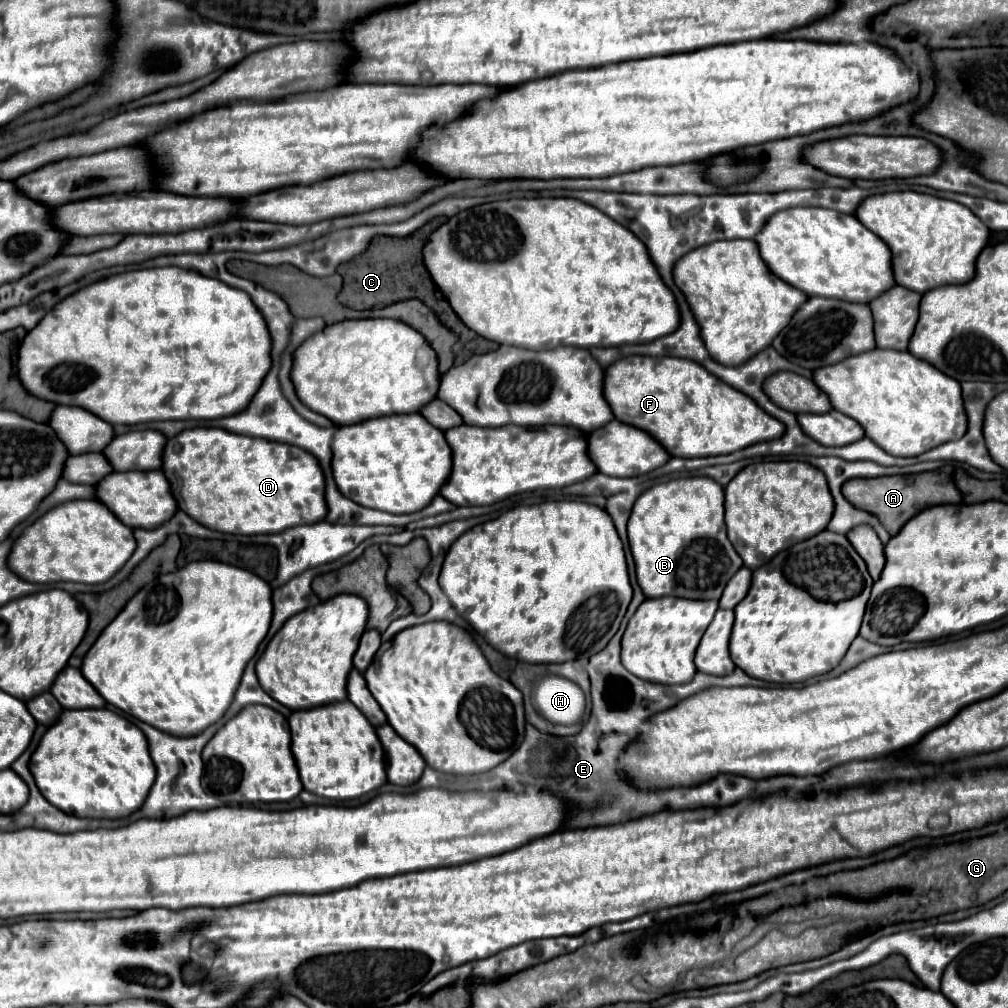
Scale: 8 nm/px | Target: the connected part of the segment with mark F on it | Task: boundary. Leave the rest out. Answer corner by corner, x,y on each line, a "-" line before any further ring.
627,356
605,370
605,400
619,422
649,432
671,456
731,454
749,444
777,440
785,426
757,408
749,396
729,388
711,372
681,358

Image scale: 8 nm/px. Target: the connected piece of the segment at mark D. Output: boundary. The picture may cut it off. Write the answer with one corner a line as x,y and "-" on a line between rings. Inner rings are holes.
193,428
193,430
183,430
181,434
169,438
165,452
163,452
163,472
165,476
171,476
171,484
173,484
173,496
177,498
177,504
183,512
187,512
193,520
197,520
199,524
219,530
219,532
227,532
227,534
273,534
273,532
281,532
285,528
293,528
299,524
317,524
321,520
325,520
325,476
321,466
317,464
317,458
297,446
291,444
283,444
283,442
271,442
271,440
261,440
261,438
251,438
251,436
241,436
241,434
233,434
229,430
223,428
-
175,472
181,478
181,486
179,486
179,496
177,496
177,478

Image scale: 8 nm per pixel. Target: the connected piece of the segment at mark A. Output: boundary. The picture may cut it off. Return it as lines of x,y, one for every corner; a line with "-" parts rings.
951,466
939,468
935,472
923,472
913,476
879,476
879,478
853,478
843,484
843,496
855,506
865,508
867,512
873,512
885,530
895,536
903,524
919,514
921,510
935,506
935,504
957,504
961,502
961,496
951,480

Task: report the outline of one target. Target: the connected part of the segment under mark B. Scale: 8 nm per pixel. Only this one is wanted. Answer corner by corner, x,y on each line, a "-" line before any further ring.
705,476
677,478
665,484
657,484
643,492
637,504
633,506
627,532
631,554
637,566
637,582
647,598
677,596
691,600
719,600
725,584
743,566
743,560
727,538
723,522
723,488
715,480

